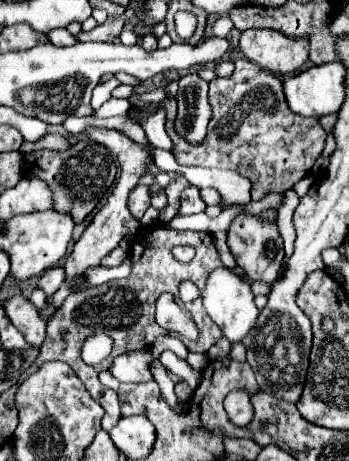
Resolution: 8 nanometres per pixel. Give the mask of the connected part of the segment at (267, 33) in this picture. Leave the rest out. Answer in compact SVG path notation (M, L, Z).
M244 30L240 50L260 68L274 74L292 74L308 64L308 38L288 38L278 30Z

